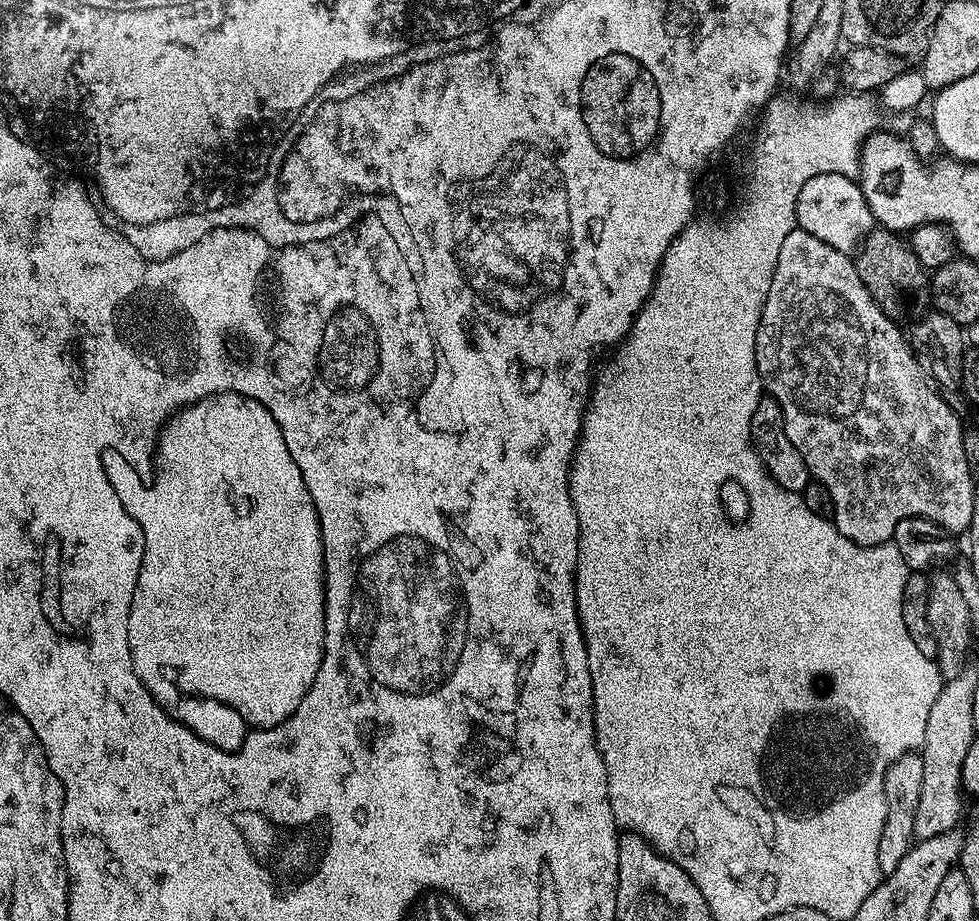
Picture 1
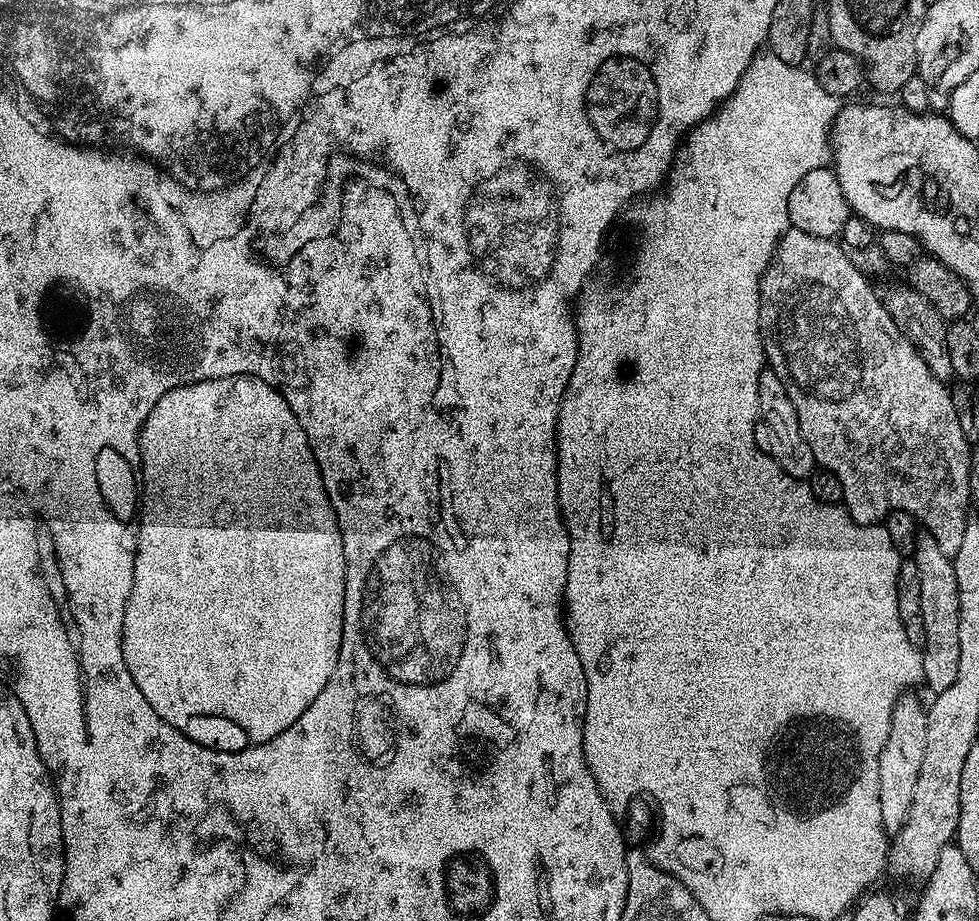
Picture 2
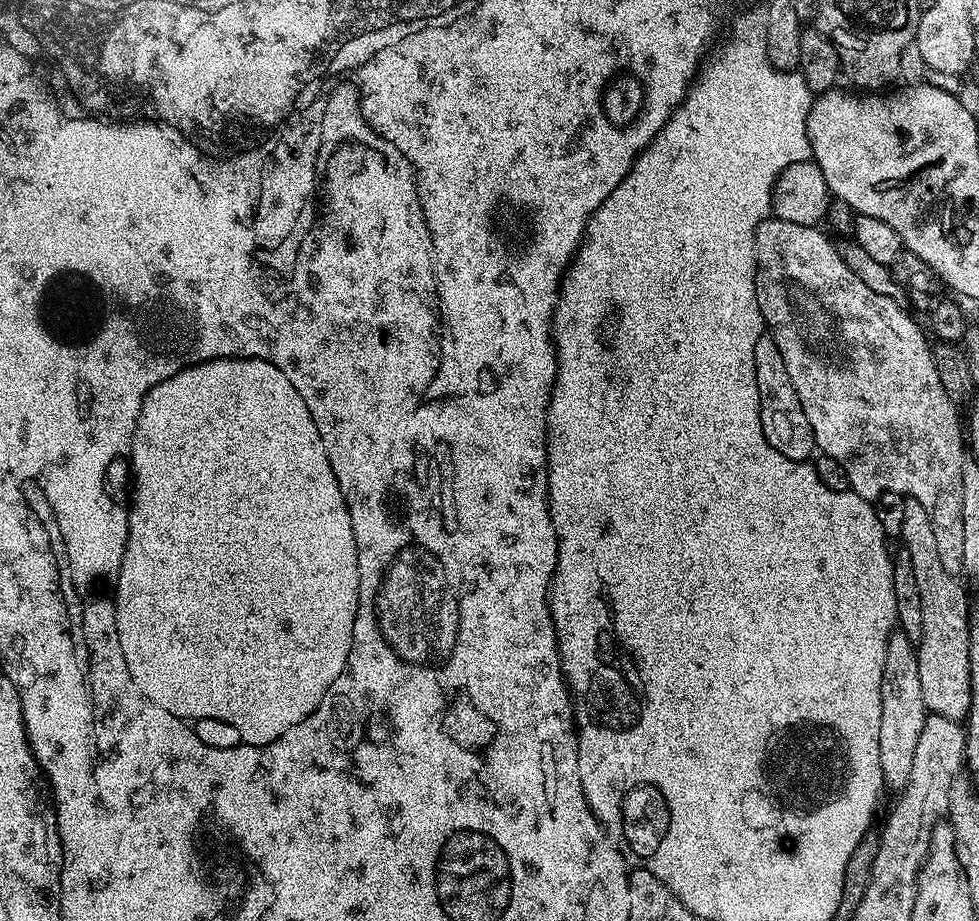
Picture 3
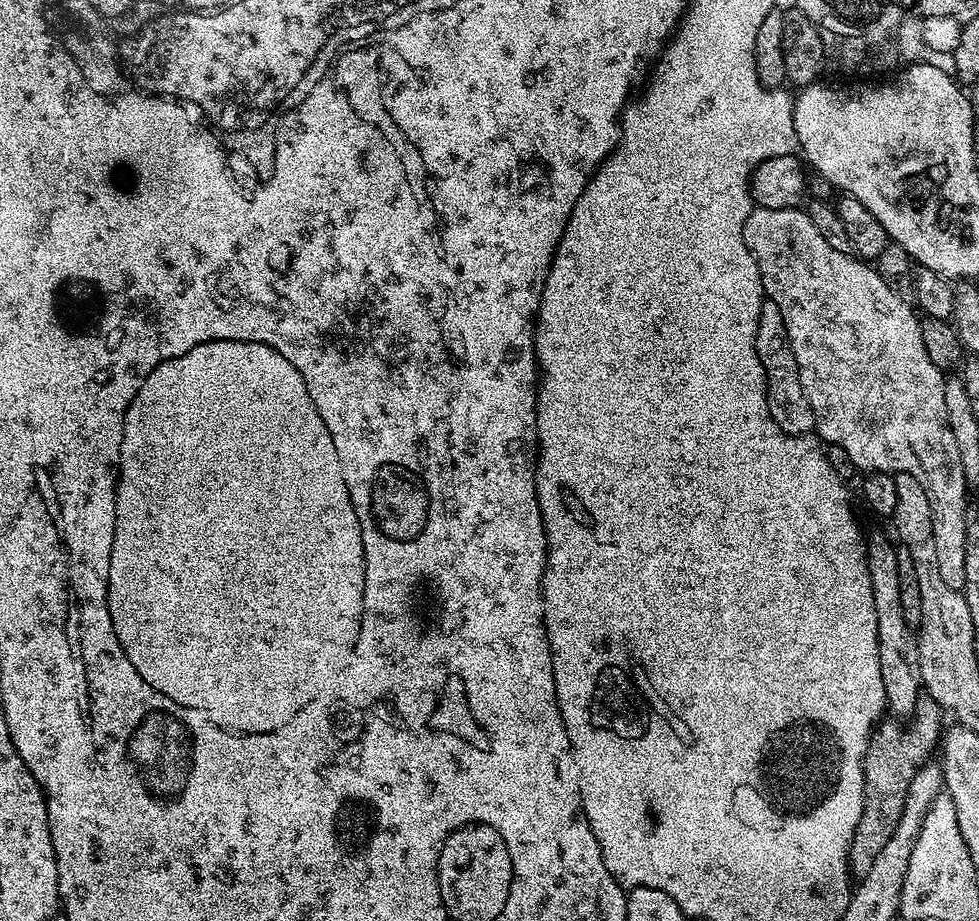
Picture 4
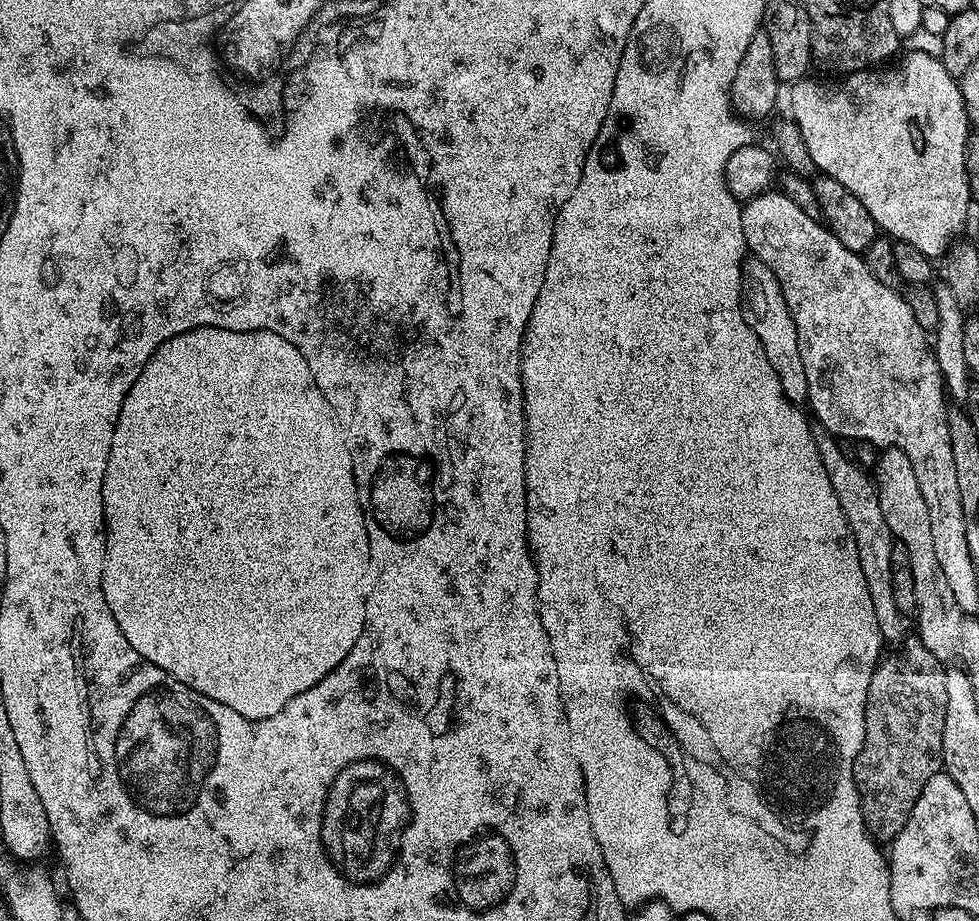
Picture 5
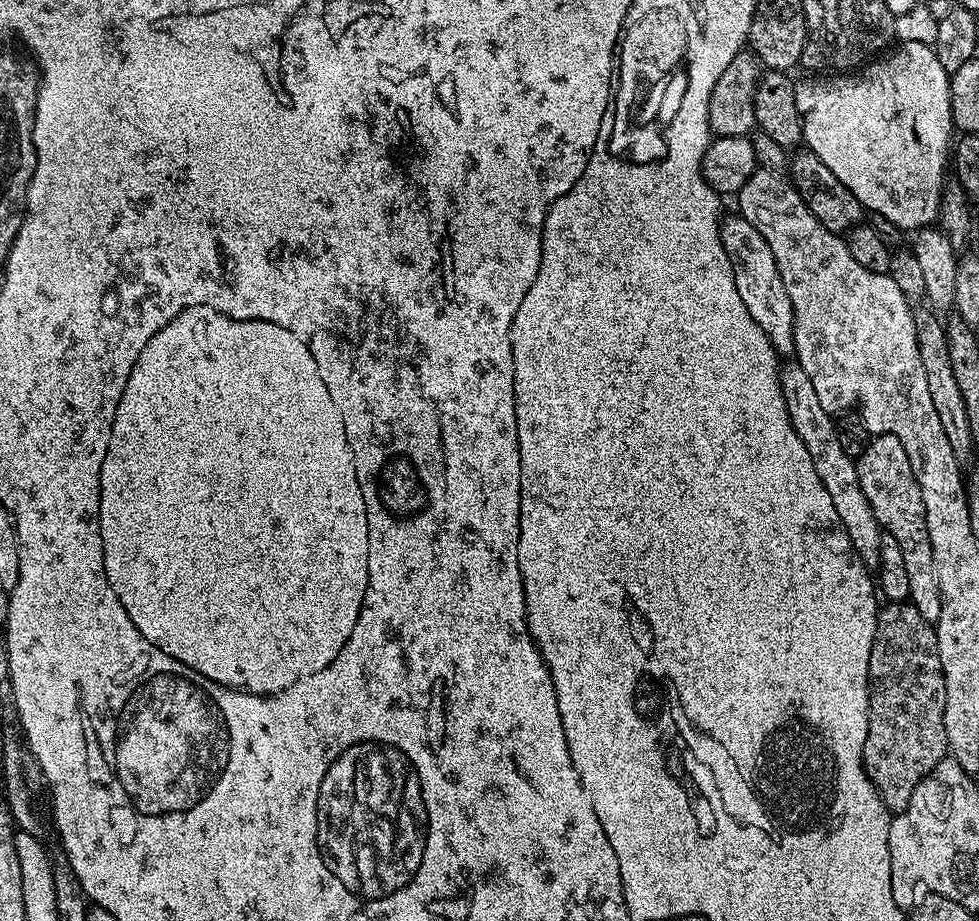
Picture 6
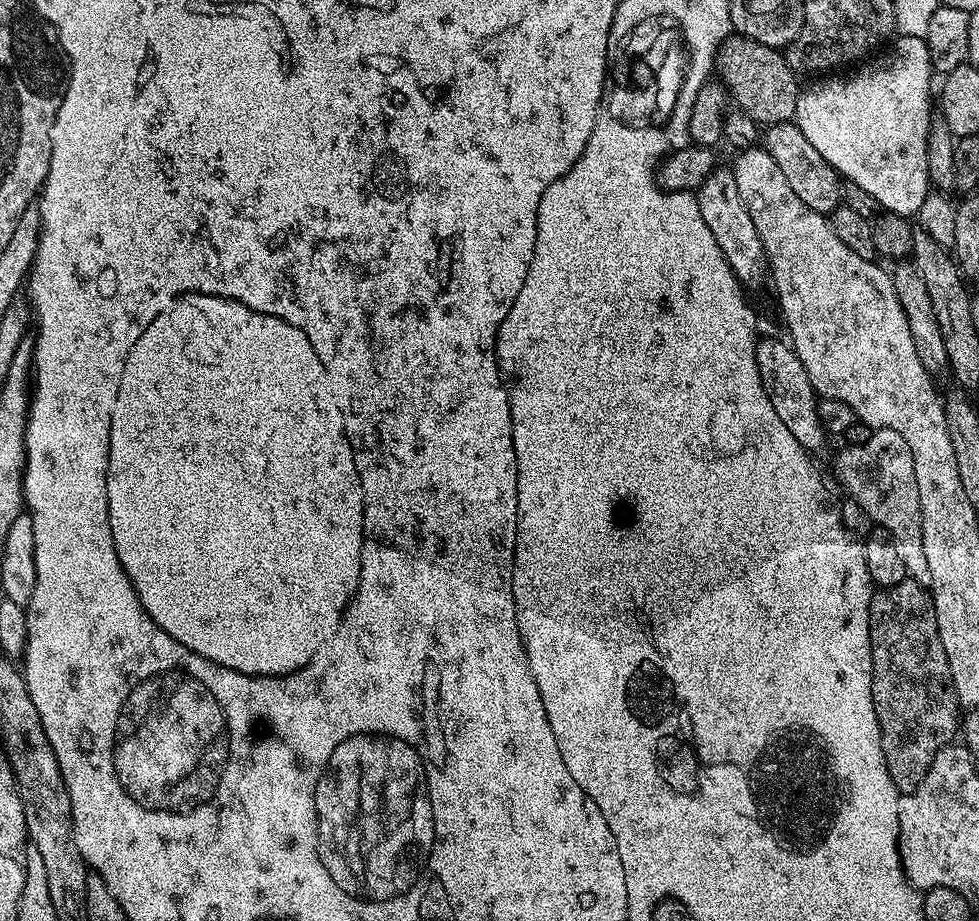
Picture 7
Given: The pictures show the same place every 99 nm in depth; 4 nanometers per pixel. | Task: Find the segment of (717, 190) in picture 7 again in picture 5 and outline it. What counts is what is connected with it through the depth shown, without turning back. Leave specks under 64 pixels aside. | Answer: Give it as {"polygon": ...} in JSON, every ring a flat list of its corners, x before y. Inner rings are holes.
{"polygon":[[751,257,743,264,743,286,740,294,740,309,743,321,758,335,759,342,766,353,767,361,778,374,784,396,789,401,800,406,808,398,806,386,806,372,802,364,801,351,798,348,797,326,794,324,793,315,786,305,786,298,782,292,781,284,774,277,768,264,762,263,759,257]]}

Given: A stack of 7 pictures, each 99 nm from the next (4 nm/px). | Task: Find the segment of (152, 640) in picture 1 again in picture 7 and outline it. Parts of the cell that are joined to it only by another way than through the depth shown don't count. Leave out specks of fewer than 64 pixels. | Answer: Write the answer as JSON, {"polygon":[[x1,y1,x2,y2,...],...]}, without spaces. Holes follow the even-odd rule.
{"polygon":[[190,292,179,297,165,307,158,314,158,318,145,330,142,338,134,342,134,350,128,352,124,363,120,389,116,395,116,405,112,407,112,426,110,430,110,446,108,447,108,469,106,470,106,498,108,499,108,517,110,518,110,534,112,545,118,554,118,562,122,570,130,578,134,590,140,599,144,612,161,628,170,638,182,642,186,650,194,650,202,658,215,664,232,664,232,668,244,668,244,672,269,672,271,676,289,676,306,666,320,653,320,649,327,644,336,627,344,616,356,587,360,581,362,570,362,542,364,541,364,495,358,478,358,470,354,462,352,447,344,429,342,410,338,410,338,402,334,402,334,394,330,390,330,382,326,378,326,370,322,370,322,362,318,362,318,354,314,354,314,346,310,346,310,338,298,330,298,326,290,326,282,318,274,318,270,314,262,314,242,306,237,300,227,300,221,296,211,296,201,292]]}

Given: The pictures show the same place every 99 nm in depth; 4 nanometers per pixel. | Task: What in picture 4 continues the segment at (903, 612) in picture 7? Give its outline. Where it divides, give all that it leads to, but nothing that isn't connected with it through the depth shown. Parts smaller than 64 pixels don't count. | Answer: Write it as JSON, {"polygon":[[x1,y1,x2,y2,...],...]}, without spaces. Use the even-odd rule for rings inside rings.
{"polygon":[[922,698,917,702,912,715,907,717,905,724,908,725,905,726,904,732,900,732,899,726,896,725,899,723,892,718,885,719,873,731,864,755,862,818,854,830,848,851,848,867,853,873,868,872,870,866,874,866,874,858,882,854,882,846,886,846,890,834,894,834,894,826,898,826,898,818,902,818,902,810,906,806,910,782,914,782,914,774,918,774,921,766,933,759,932,751,935,748,937,751,941,743,940,715,942,709,935,701]]}

